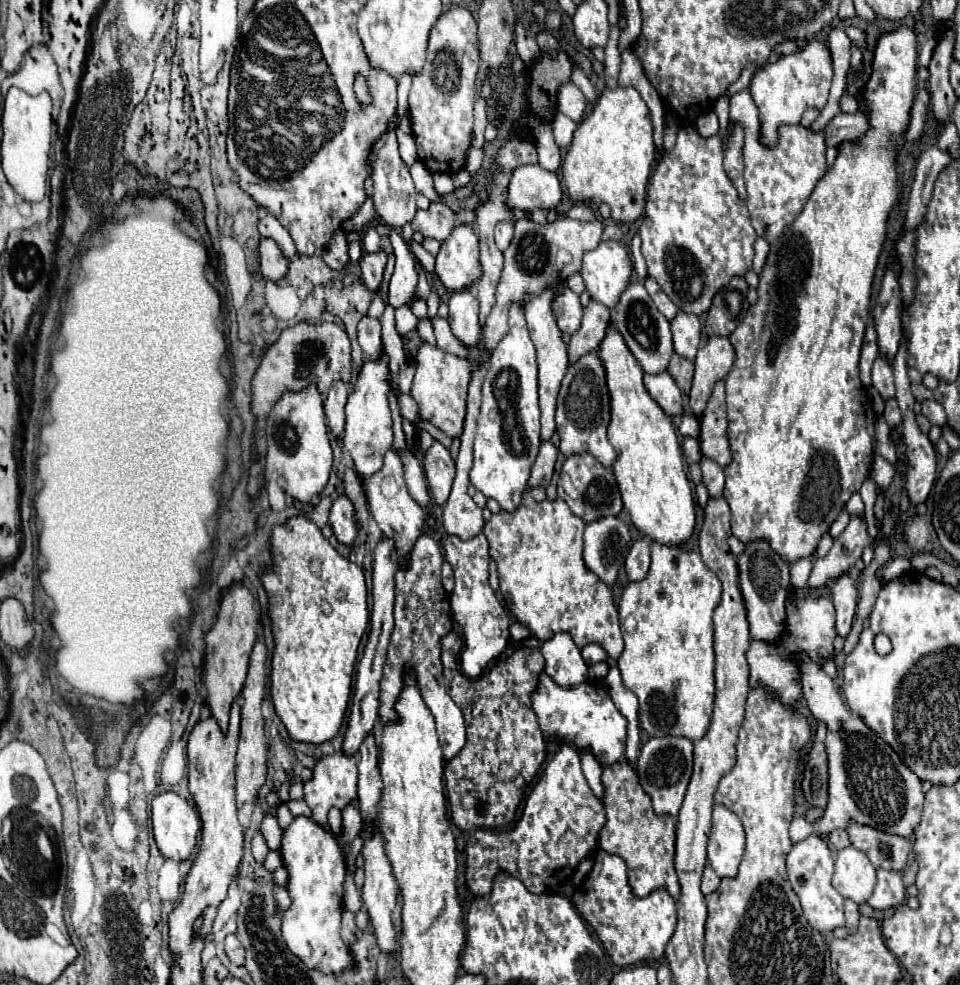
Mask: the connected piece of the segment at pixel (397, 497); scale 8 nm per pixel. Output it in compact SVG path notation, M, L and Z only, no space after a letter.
M389 450L385 454L385 464L379 472L375 472L369 480L367 480L367 500L369 500L369 510L373 514L373 518L377 520L381 532L389 538L395 540L395 554L403 556L407 554L413 544L417 542L417 538L423 532L423 522L425 522L425 514L423 508L411 498L405 480L403 480L403 464L401 458L397 456L395 450Z

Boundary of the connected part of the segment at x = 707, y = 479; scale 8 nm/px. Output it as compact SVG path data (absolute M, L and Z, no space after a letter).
M705 456L701 458L699 466L701 466L701 472L703 472L703 482L705 482L707 490L709 490L709 496L721 496L723 486L725 486L723 468L717 462L713 462L713 460L705 458Z

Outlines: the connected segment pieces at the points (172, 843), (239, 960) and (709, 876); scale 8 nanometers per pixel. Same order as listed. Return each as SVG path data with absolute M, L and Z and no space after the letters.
M161 792L159 796L155 796L151 802L151 822L153 822L155 842L163 856L181 862L193 854L197 844L197 834L201 830L201 820L199 812L185 798L181 798L175 792Z
M229 934L229 936L225 938L225 954L229 956L229 960L231 960L233 964L243 966L243 962L245 962L245 948L241 946L241 942L239 942L237 936Z
M707 864L707 866L705 866L705 872L703 872L701 892L703 892L703 894L711 894L711 892L715 892L717 886L719 886L719 882L721 882L721 878L719 878L719 876L713 872L713 868Z

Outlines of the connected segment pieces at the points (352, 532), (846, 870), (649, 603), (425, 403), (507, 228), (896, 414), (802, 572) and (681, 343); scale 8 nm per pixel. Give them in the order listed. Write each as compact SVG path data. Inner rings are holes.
M339 496L333 502L329 520L331 520L331 528L333 528L335 536L337 536L337 540L343 542L349 548L357 546L357 534L359 534L359 526L353 520L353 516L355 516L353 502L347 496Z
M847 846L837 852L833 888L845 896L863 904L873 894L875 886L875 866L869 862L867 854Z
M651 546L651 570L645 580L631 582L619 602L619 623L625 650L619 656L623 684L639 698L639 720L649 736L683 736L699 740L705 736L715 706L715 652L713 612L721 600L721 582L701 560L699 552L679 546Z
M423 342L413 356L417 364L411 396L417 402L419 416L423 420L433 422L439 430L449 436L461 436L463 420L465 420L465 402L467 402L467 386L471 380L471 362L467 358L457 358Z
M499 222L495 226L495 244L499 250L507 250L513 240L513 224L511 222Z
M891 398L885 402L885 420L891 428L897 428L901 424L901 412L899 412L899 406L897 406L897 400Z
M801 558L801 560L793 562L791 568L789 568L789 572L791 572L791 586L793 588L805 588L811 568L813 568L813 562L807 560L807 558Z
M677 312L677 316L671 320L671 332L673 332L673 344L675 352L687 360L693 360L701 342L701 320L697 314Z

